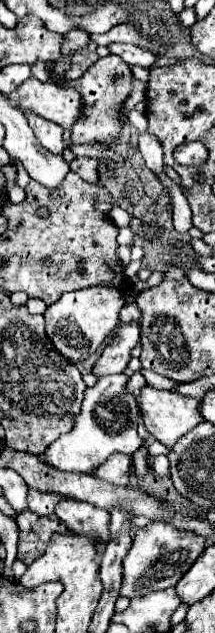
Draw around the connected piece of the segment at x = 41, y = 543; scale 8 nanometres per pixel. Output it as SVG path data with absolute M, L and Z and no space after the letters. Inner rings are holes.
M24 511L16 517L20 529L20 543L18 543L18 559L26 565L36 561L46 551L46 543L54 533L68 533L66 525L56 517L40 517L32 511Z

